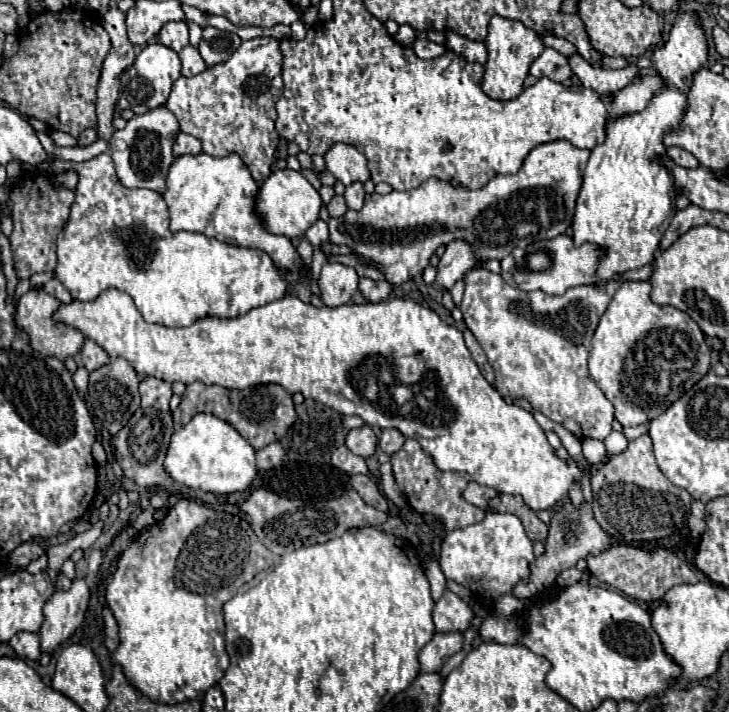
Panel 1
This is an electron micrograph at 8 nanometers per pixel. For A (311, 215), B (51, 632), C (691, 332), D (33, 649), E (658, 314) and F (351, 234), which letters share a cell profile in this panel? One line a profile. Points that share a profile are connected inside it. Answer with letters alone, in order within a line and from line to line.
A
B
C E
D
F

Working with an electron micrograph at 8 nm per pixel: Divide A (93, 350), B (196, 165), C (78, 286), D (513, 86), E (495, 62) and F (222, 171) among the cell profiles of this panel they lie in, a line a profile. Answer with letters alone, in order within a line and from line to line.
A
B F
C
D E

